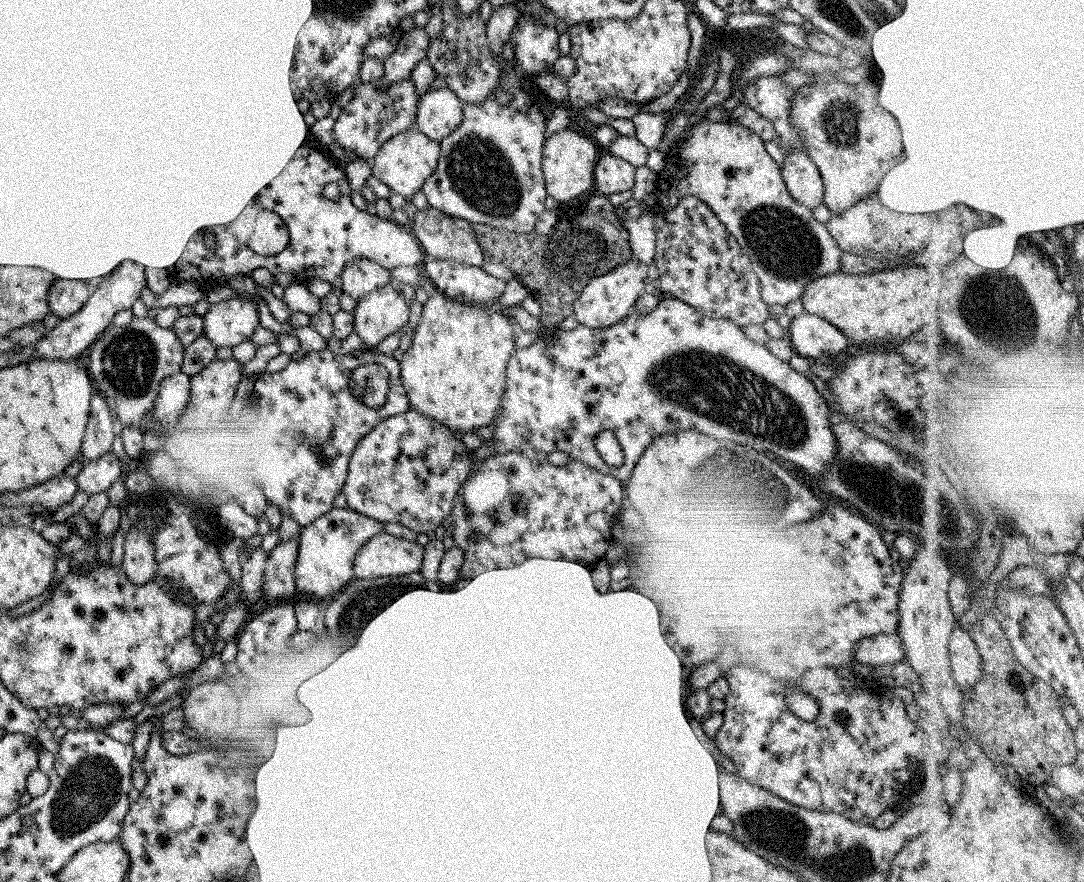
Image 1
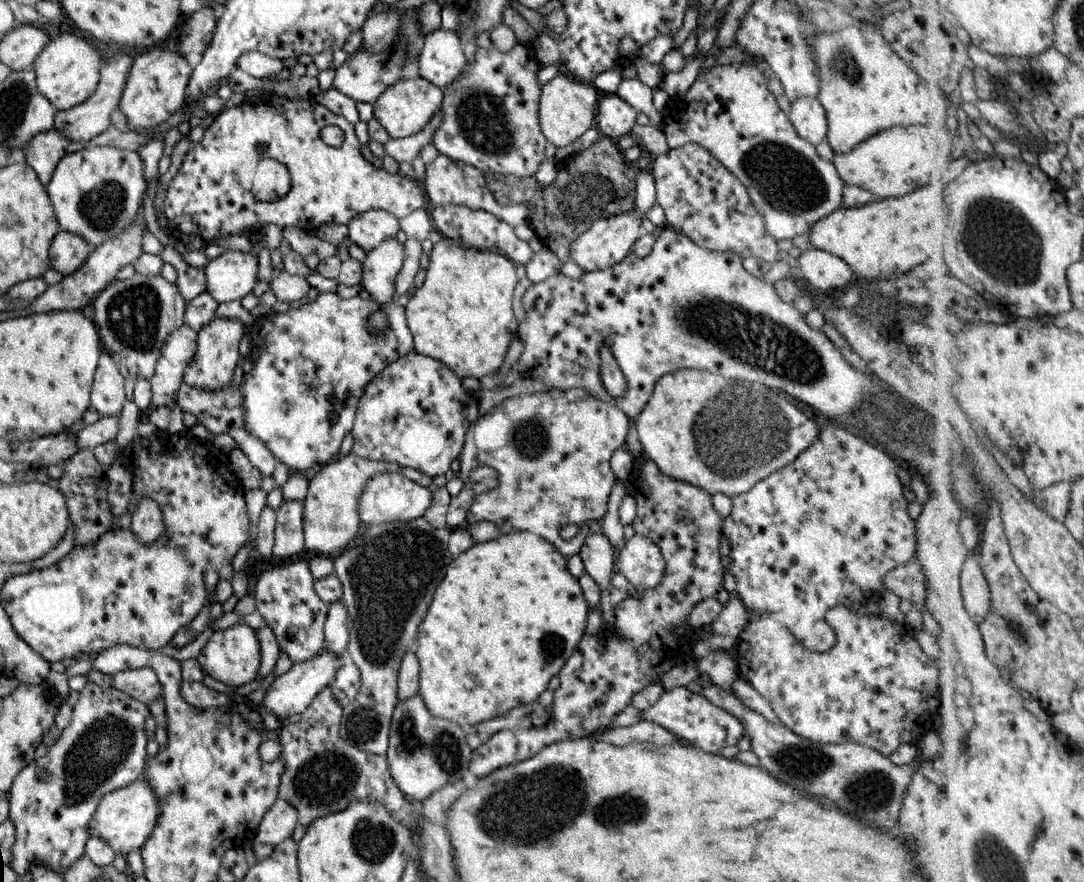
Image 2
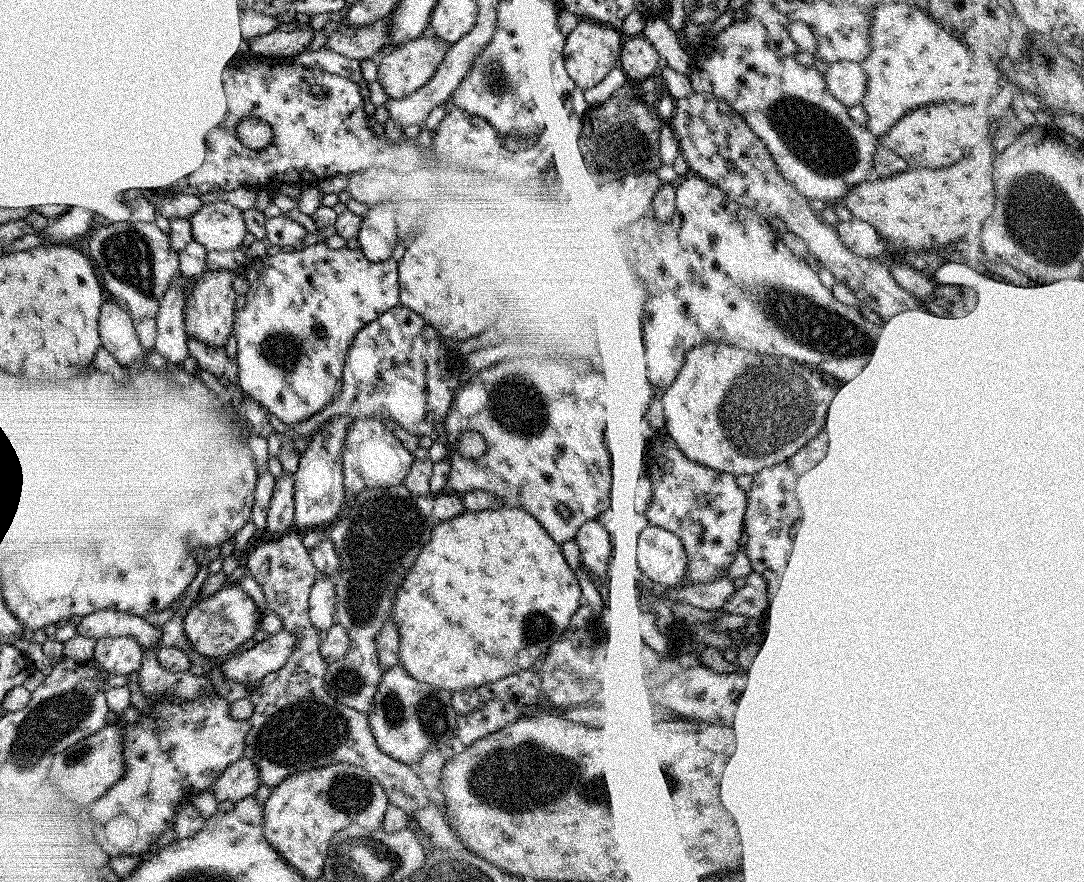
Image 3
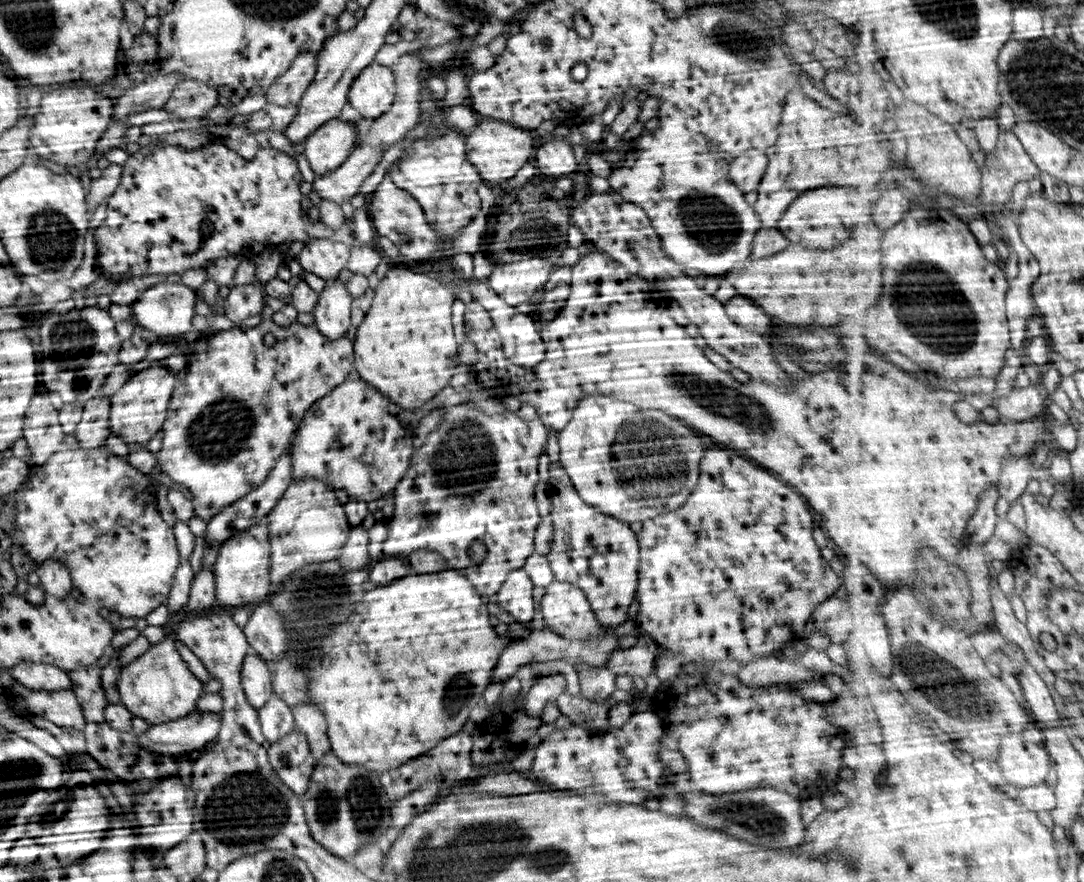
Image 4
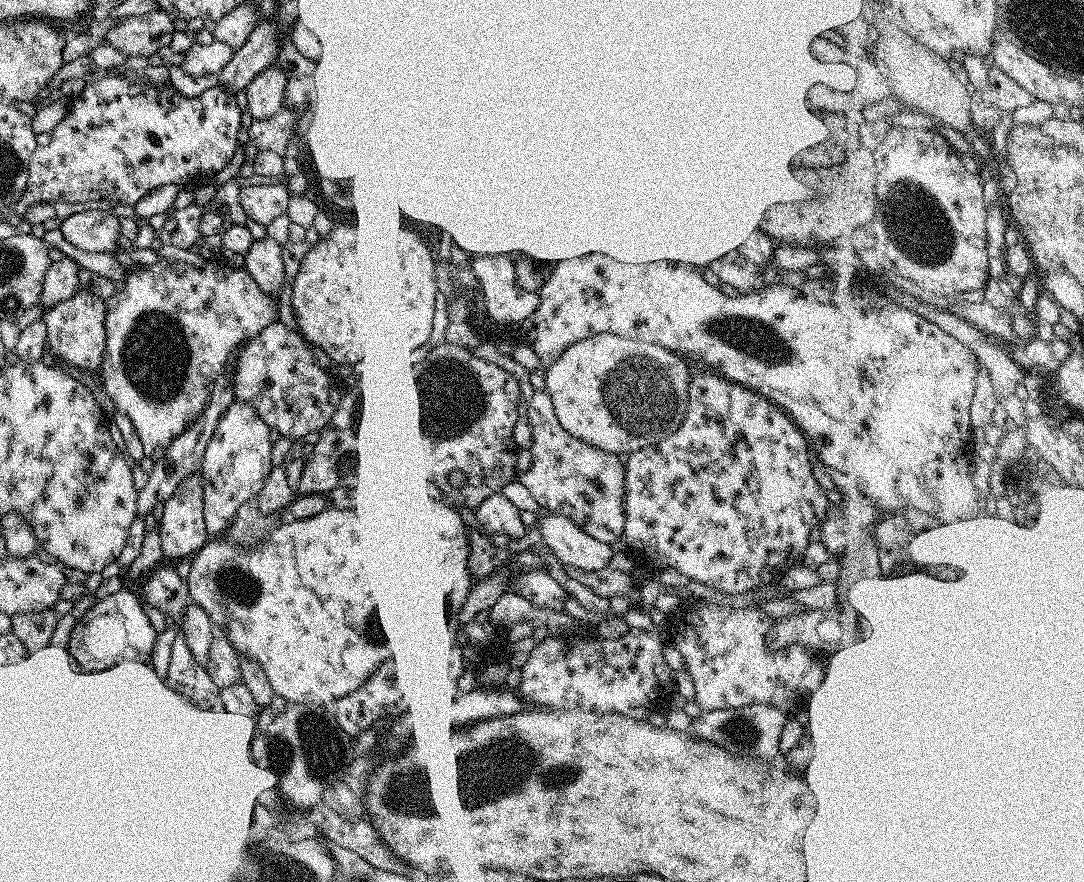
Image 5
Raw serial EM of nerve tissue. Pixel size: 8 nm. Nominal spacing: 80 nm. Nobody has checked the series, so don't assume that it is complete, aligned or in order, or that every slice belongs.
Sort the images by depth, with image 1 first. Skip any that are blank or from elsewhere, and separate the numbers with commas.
1, 2, 3, 4, 5

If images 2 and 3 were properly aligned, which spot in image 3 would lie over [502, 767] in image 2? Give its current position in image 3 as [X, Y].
[484, 731]

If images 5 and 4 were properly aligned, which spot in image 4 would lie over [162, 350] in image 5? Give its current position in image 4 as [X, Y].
[225, 426]

